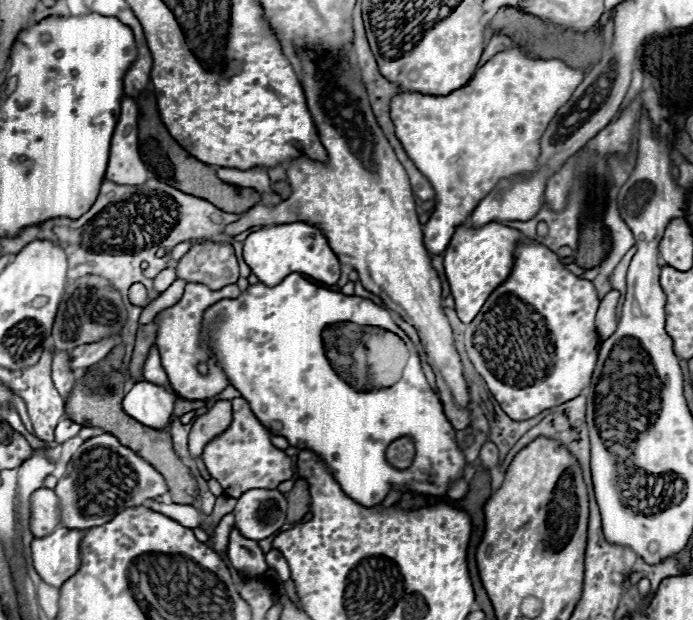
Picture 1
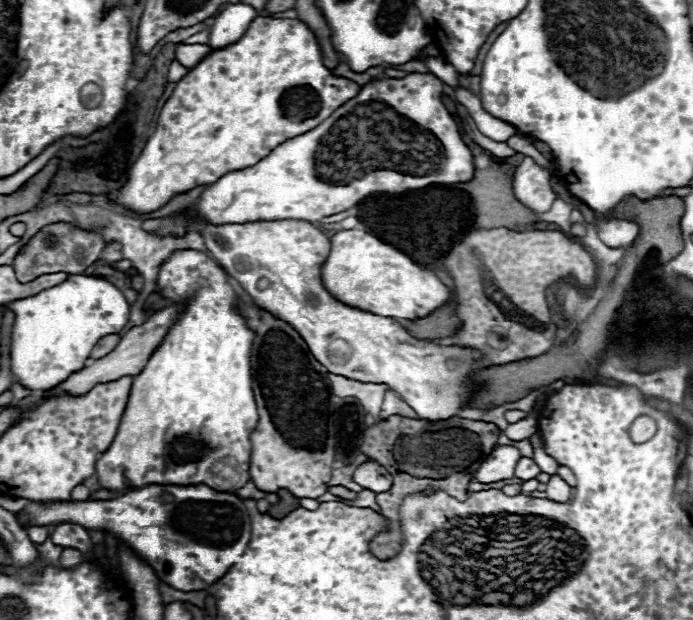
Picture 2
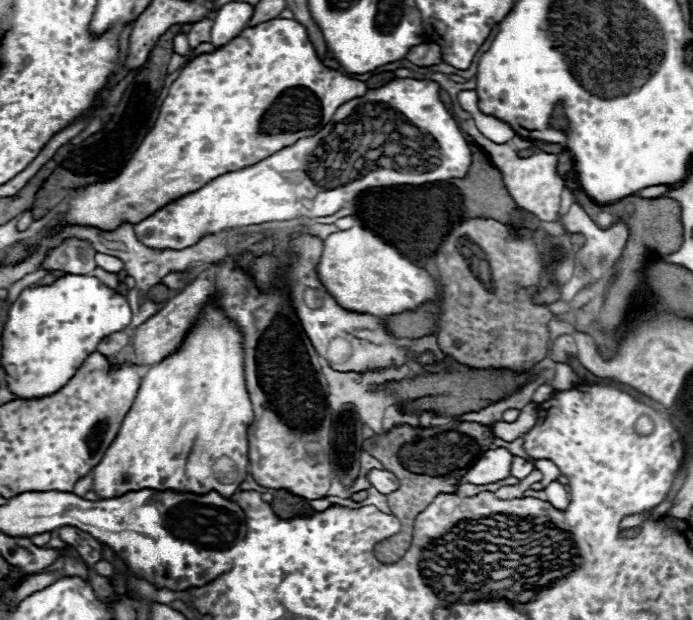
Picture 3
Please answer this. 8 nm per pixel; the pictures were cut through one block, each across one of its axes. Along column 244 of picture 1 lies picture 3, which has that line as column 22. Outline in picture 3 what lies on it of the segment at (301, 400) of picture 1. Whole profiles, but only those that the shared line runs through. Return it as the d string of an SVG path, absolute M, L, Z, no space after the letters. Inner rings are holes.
M68 274L54 280L52 284L24 288L10 306L8 320L2 330L2 368L6 370L6 384L10 392L22 400L56 394L96 350L98 340L102 340L102 336L108 336L110 332L118 332L118 328L126 328L130 324L130 316L132 314L126 298L106 288L94 276Z

